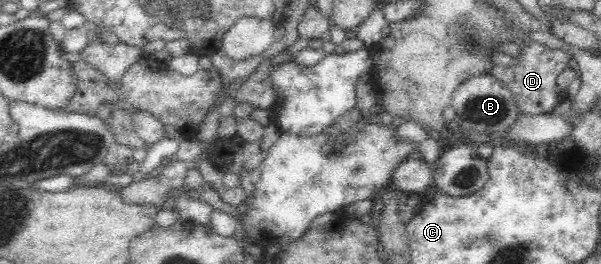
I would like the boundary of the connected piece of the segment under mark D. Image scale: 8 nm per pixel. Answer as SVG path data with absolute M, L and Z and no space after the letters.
M531 42L519 47L522 57L516 58L516 65L499 66L495 65L489 73L496 79L501 79L514 94L519 111L525 114L551 113L559 103L566 99L564 90L556 88L556 77L571 64L570 54L564 50L550 49L546 46Z

